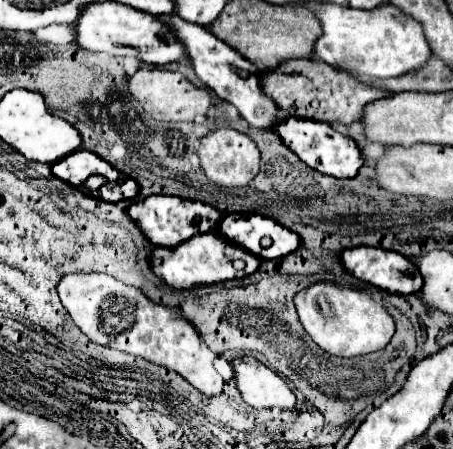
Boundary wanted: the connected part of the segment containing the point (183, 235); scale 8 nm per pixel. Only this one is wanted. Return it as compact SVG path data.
M153 195L153 197L133 201L131 207L127 209L127 213L143 229L147 239L159 247L175 247L175 245L191 239L193 235L207 233L207 229L211 229L211 225L215 225L215 221L219 221L219 209L215 209L207 203L201 203L201 201L181 199L181 197L173 197L173 195Z

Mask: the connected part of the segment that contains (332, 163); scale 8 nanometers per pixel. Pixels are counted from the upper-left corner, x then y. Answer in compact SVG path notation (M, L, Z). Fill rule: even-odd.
M291 117L291 119L283 121L283 123L279 123L277 127L273 127L273 131L277 135L281 135L285 145L293 153L297 153L297 157L301 161L305 161L307 165L311 165L313 169L317 169L323 175L331 175L331 177L357 177L359 169L365 165L365 155L361 153L359 145L351 137L345 137L339 131L335 131L327 123Z

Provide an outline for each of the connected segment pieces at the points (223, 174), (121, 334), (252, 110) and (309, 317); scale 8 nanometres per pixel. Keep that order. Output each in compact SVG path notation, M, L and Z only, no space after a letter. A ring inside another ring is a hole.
M229 127L217 129L217 131L209 133L207 137L203 137L197 153L199 153L205 175L221 187L245 187L245 185L249 185L251 177L255 177L259 173L259 149L255 145L255 141L251 137L247 137L245 133L239 133Z
M69 273L59 281L57 291L75 325L93 343L169 367L205 395L219 395L223 391L223 377L213 367L215 353L211 353L195 327L177 311L153 303L137 287L125 285L105 273Z
M165 15L165 21L177 33L179 41L185 45L187 55L189 55L199 79L211 91L215 91L221 99L233 103L237 107L237 111L241 113L241 117L249 121L249 125L259 127L259 129L271 129L273 125L277 125L281 121L279 107L275 105L275 101L271 101L263 93L261 71L249 59L245 59L239 51L235 51L233 47L223 43L221 39L217 39L207 27L201 27L201 25L195 25L195 23L187 23L187 21L179 19L177 15Z
M327 281L313 283L295 295L295 307L299 321L311 339L319 347L325 347L327 353L337 357L359 357L379 351L395 333L395 319L389 315L385 305L375 301L369 293L351 287L341 287Z

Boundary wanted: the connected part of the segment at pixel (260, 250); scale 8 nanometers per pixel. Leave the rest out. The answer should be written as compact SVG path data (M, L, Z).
M257 213L225 215L217 231L231 243L245 247L261 259L285 257L301 245L301 237L297 233Z

